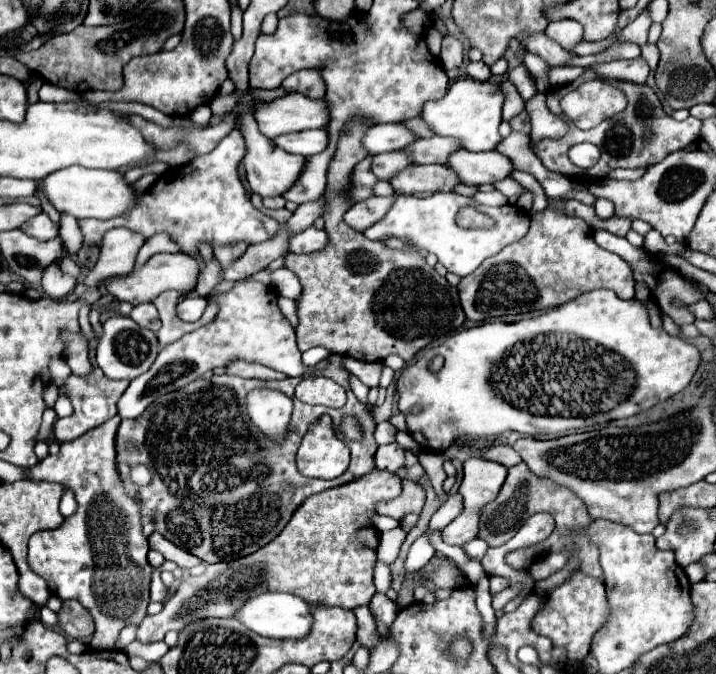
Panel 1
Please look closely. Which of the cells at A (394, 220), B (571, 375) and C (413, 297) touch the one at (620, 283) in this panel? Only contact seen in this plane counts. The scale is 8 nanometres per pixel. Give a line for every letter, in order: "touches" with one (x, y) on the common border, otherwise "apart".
A: touches (502, 249)
B: touches (592, 291)
C: touches (460, 304)

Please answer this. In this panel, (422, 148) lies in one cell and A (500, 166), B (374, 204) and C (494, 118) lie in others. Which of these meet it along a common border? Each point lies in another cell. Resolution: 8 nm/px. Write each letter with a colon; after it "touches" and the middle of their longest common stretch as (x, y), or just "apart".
A: touches (450, 155)
B: apart
C: touches (449, 137)

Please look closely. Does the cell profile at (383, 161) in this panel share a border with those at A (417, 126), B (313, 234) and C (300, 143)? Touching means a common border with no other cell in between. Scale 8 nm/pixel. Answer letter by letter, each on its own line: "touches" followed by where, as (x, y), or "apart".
A: apart
B: apart
C: apart

